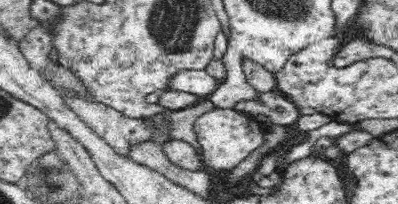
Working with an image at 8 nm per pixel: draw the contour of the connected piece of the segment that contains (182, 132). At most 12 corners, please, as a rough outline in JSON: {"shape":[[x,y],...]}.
{"shape":[[197,105],[163,116],[166,138],[188,142],[198,154],[195,120],[213,107]]}

